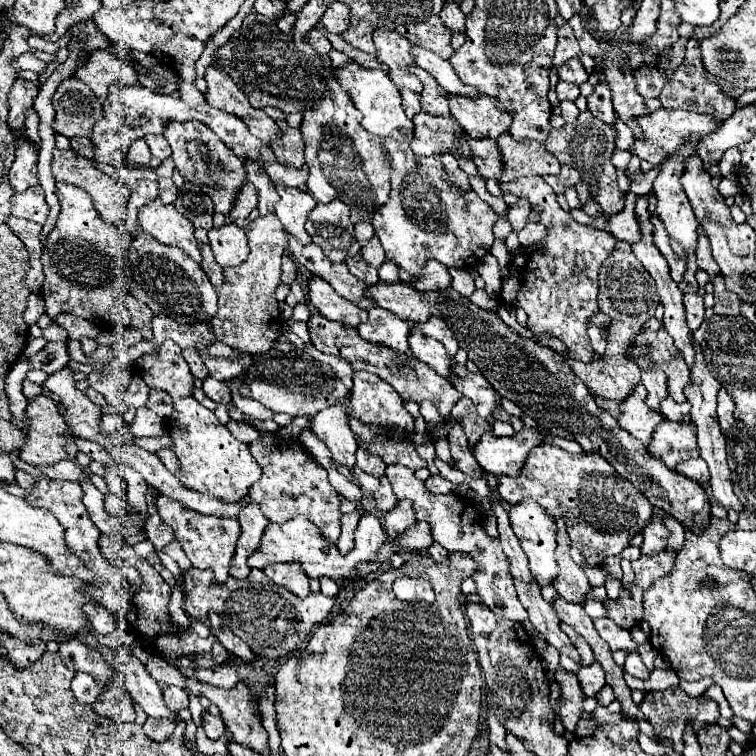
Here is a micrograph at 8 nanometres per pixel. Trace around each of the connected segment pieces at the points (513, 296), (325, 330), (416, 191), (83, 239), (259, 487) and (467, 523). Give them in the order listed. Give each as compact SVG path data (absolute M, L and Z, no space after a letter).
M524 177L510 183L500 183L502 193L526 197L530 207L540 215L540 223L548 227L544 239L534 245L520 245L510 259L510 275L502 277L500 301L506 307L524 309L528 315L528 329L534 333L550 331L562 339L572 359L591 363L594 350L588 339L588 319L598 313L598 269L616 245L616 237L608 231L582 225L562 211L556 193L542 177Z
M312 315L308 319L308 331L310 331L312 345L318 351L346 359L354 371L370 371L370 373L378 375L380 379L384 379L398 391L398 395L402 397L404 403L414 401L420 405L422 401L430 401L436 405L438 413L442 413L442 417L448 419L454 403L460 399L460 393L454 389L454 385L450 385L448 379L434 373L434 369L430 369L430 365L418 361L414 355L394 353L394 349L386 349L382 345L370 345L370 341L364 341L354 327L346 327L342 323L330 321L322 315Z
M384 139L384 145L392 161L392 191L390 199L374 213L372 225L376 227L376 235L386 251L386 257L398 263L410 275L422 275L426 261L430 259L436 259L446 267L458 269L462 269L464 265L472 267L474 263L478 263L492 249L492 225L496 221L492 207L486 201L482 201L474 191L464 193L448 179L444 179L444 169L438 157L418 157L408 143L396 143L392 139Z
M60 181L56 183L56 189L60 195L62 211L54 231L46 237L46 243L42 247L42 297L46 301L48 317L54 323L60 313L70 313L92 321L100 329L124 325L128 327L130 313L122 305L122 297L126 295L130 285L128 255L132 235L106 225L84 189Z
M296 439L278 443L278 449L268 455L264 453L262 441L254 441L250 445L250 451L262 467L262 477L250 487L248 495L260 505L262 515L268 517L272 523L284 523L296 515L302 515L312 521L332 543L336 543L336 539L340 537L340 499L334 487L328 483L326 469L318 465L304 451L304 447L298 445Z
M396 463L386 467L386 477L388 477L392 491L398 499L410 499L414 503L414 513L416 513L418 521L426 521L432 527L432 539L436 543L440 543L448 551L466 553L476 561L478 569L474 571L472 579L478 587L478 595L480 595L482 603L486 603L492 613L498 613L500 617L522 623L528 617L528 613L516 597L514 577L510 577L510 561L504 555L498 537L490 537L484 531L482 521L480 521L482 519L480 507L476 503L470 503L470 499L456 495L454 491L446 493L446 495L432 495L426 489L424 481L416 479L412 469L406 469L406 467L396 465Z

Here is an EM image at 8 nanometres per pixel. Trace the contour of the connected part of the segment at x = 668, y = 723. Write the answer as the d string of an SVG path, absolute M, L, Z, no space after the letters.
M672 687L660 693L662 697L656 699L656 693L646 693L640 711L644 713L644 717L650 719L654 731L658 733L658 737L670 739L674 743L674 751L682 753L682 733L686 729L686 721L690 721L690 727L698 733L700 729L708 729L708 725L716 723L720 717L720 709L716 701L704 701L704 699L692 699L688 697L680 687Z

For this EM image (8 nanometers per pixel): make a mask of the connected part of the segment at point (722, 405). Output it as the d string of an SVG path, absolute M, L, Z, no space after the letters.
M726 389L718 391L718 419L724 433L734 425L734 399L726 393Z

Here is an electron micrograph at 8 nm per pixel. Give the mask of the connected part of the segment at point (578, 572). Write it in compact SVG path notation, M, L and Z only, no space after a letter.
M558 517L556 519L558 525L558 535L556 535L556 561L560 567L560 575L554 579L554 589L560 593L560 597L564 597L570 603L586 603L586 595L592 591L592 585L588 583L586 573L572 561L570 557L570 539L566 533L566 525L564 521Z

